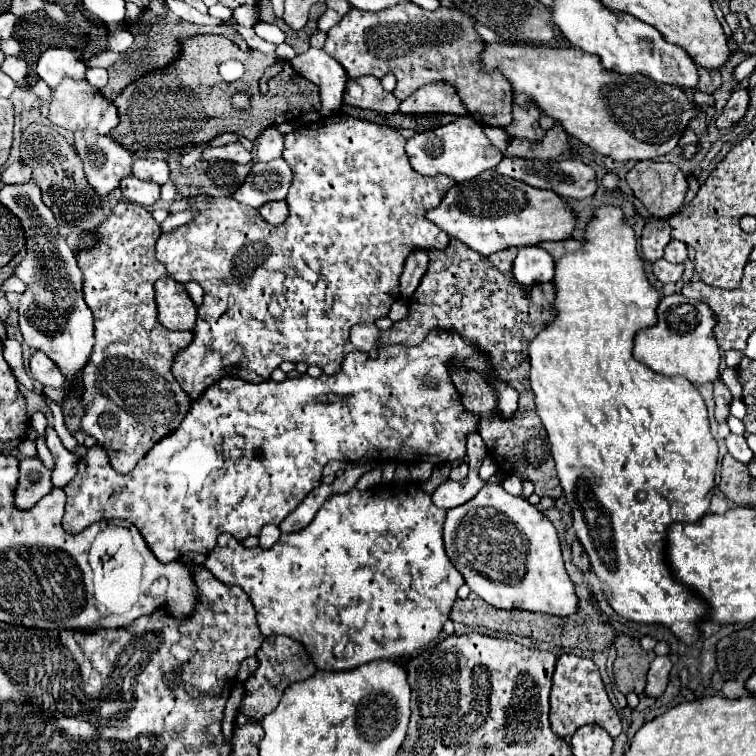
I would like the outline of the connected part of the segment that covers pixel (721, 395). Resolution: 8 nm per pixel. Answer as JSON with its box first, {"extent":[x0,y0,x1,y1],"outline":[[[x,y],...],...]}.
{"extent":[713,380,733,422],"outline":[[[715,380],[713,386],[715,386],[715,418],[717,418],[717,422],[725,422],[729,416],[729,404],[731,404],[733,396],[721,380]]]}

